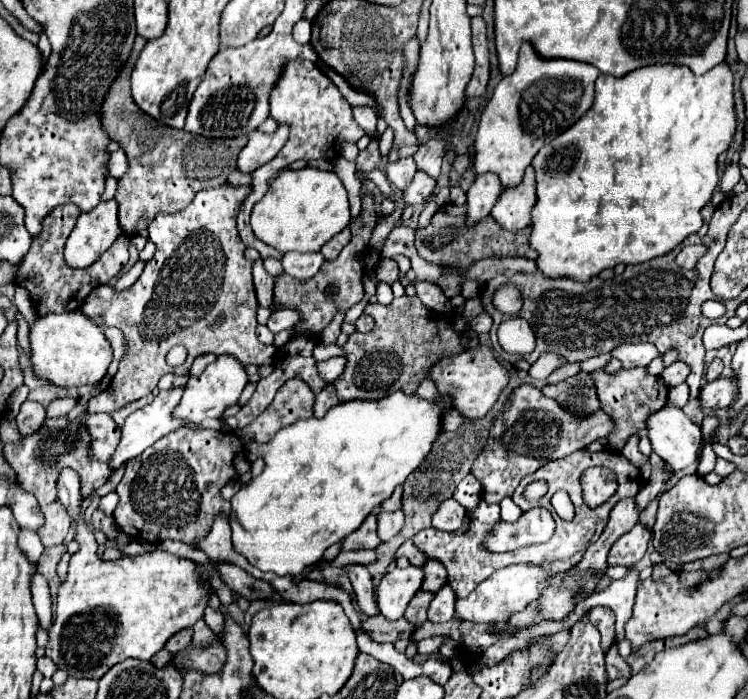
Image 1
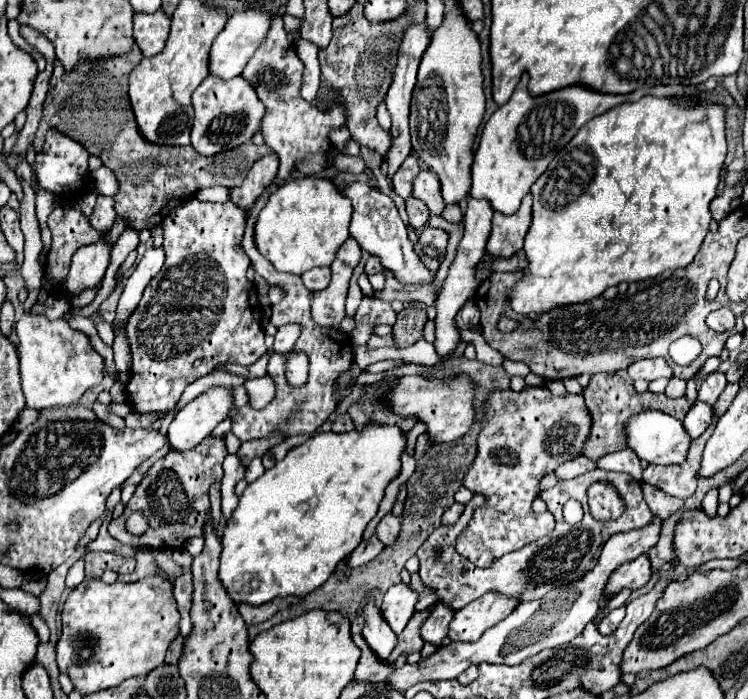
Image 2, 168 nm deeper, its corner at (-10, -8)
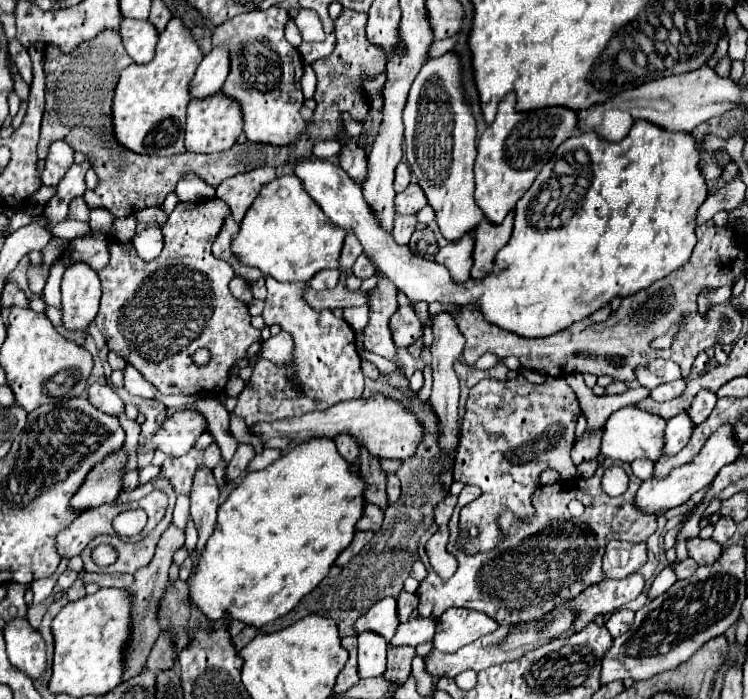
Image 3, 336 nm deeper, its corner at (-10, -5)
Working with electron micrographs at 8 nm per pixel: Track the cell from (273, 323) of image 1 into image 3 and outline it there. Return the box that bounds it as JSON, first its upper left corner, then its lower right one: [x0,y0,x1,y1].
[258,332,294,364]

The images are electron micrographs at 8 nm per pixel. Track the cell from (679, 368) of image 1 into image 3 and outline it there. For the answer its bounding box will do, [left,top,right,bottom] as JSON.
[650,380,686,402]

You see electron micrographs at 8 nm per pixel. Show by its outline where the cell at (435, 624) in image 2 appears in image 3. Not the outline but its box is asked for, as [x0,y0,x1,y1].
[388,618,436,646]

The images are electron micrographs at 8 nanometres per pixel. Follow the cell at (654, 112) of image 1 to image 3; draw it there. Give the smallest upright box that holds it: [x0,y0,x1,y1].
[292,120,708,338]

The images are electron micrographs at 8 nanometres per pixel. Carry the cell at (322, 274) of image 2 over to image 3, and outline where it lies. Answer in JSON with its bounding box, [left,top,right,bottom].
[310,270,340,290]

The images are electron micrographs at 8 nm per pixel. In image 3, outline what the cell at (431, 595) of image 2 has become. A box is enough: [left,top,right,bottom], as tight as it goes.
[396,590,418,622]

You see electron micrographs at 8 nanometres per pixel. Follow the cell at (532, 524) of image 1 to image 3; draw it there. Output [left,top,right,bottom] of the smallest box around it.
[454,374,580,552]

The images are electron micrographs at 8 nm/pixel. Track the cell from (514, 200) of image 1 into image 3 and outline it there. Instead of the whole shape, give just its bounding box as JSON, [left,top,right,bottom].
[470,212,514,278]

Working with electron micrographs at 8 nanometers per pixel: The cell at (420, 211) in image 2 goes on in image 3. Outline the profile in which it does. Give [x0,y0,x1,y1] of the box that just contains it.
[392,216,416,244]

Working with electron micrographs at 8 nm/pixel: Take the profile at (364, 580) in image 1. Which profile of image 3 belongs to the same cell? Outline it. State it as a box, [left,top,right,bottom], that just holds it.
[358,632,388,678]

